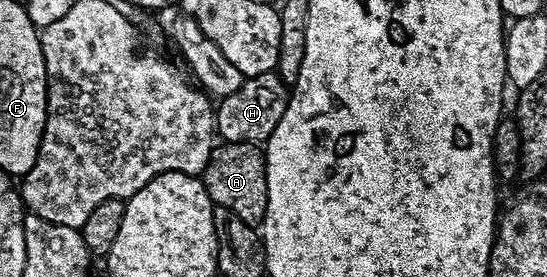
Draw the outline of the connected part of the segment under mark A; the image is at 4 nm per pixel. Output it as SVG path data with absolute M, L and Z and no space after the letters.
M223 142L211 151L211 159L201 175L203 186L215 206L229 208L233 216L241 216L245 224L262 227L269 200L267 187L267 156L253 142Z

